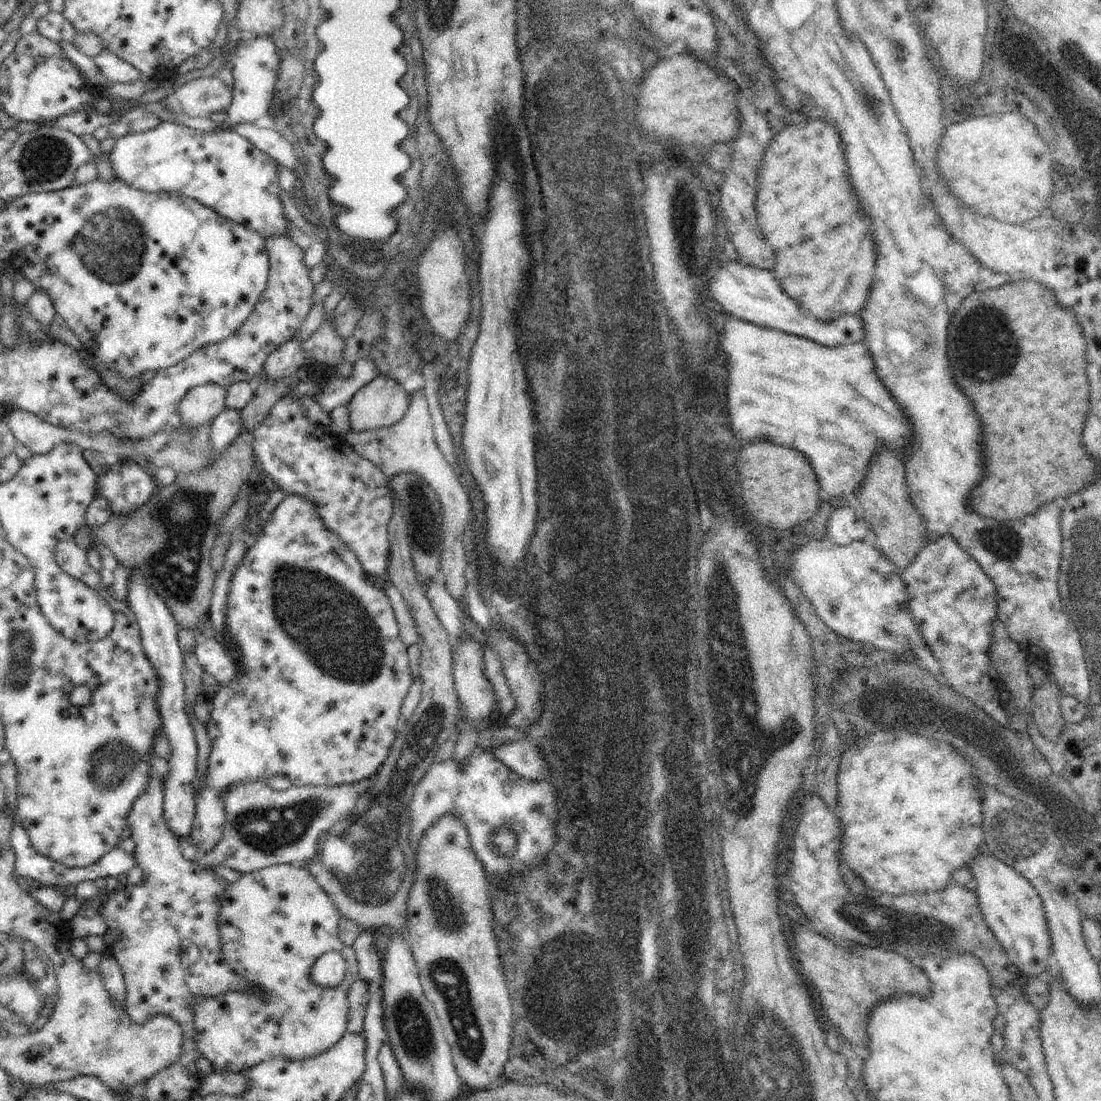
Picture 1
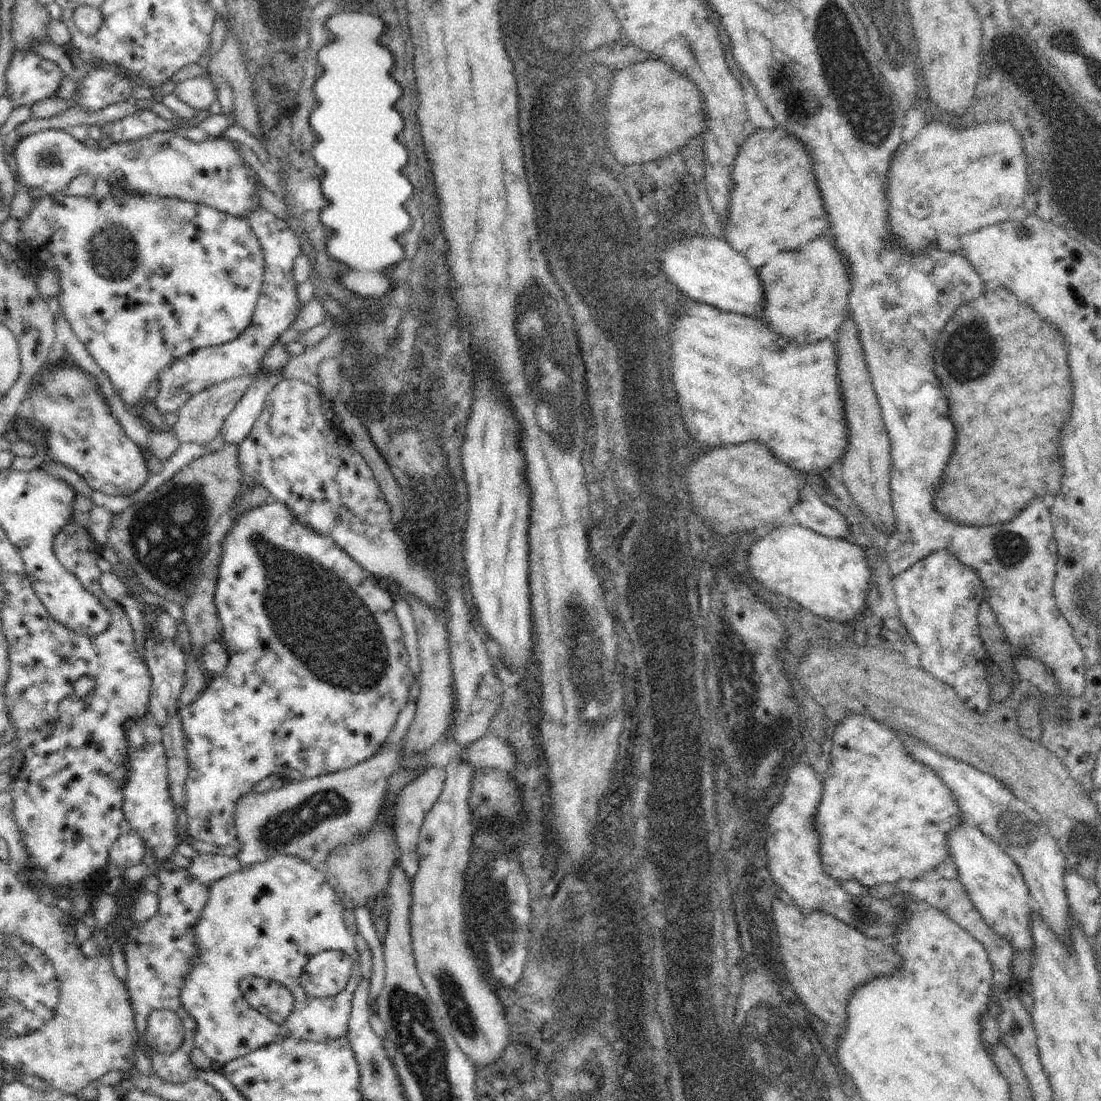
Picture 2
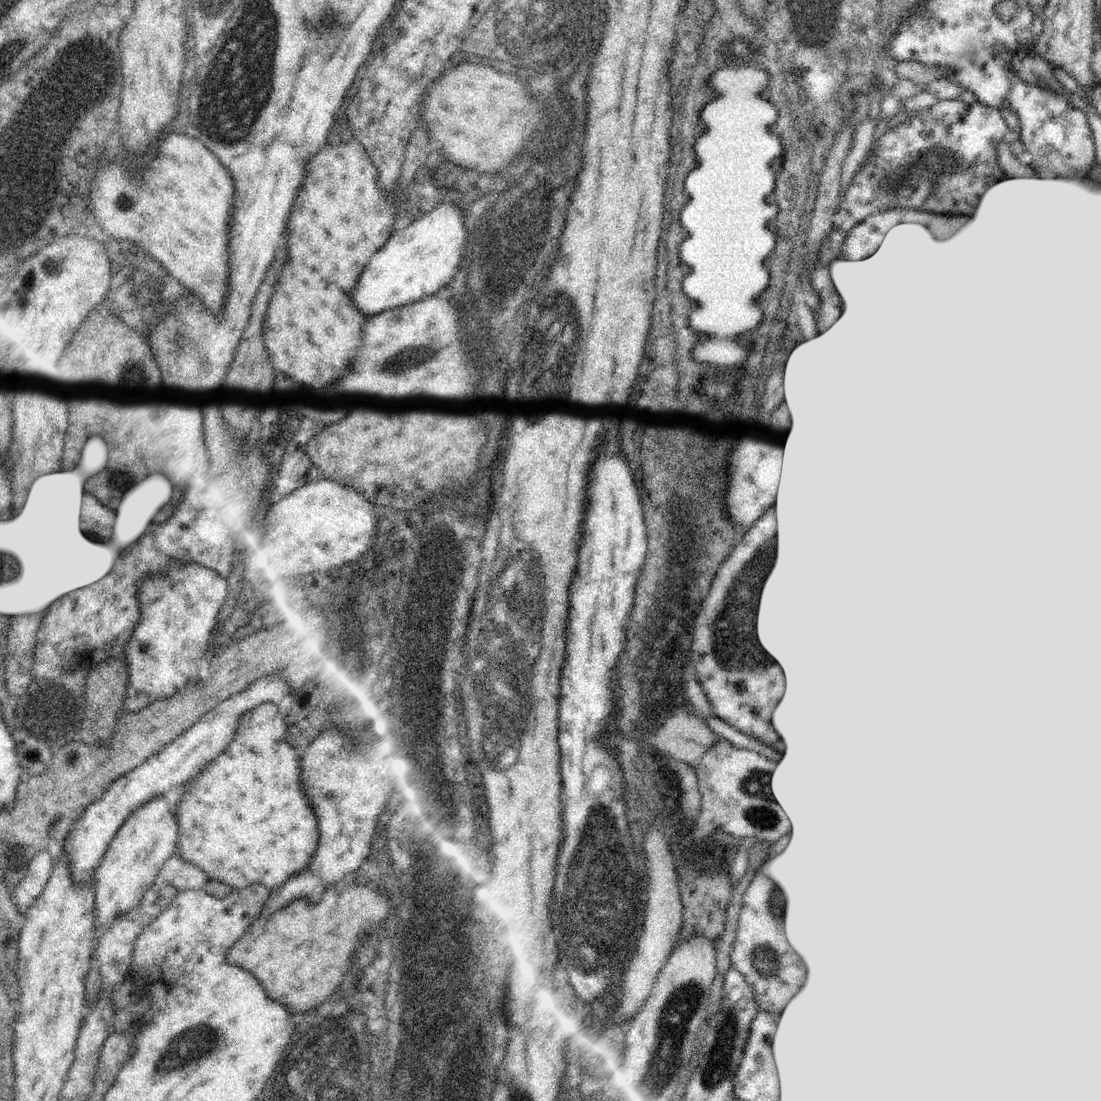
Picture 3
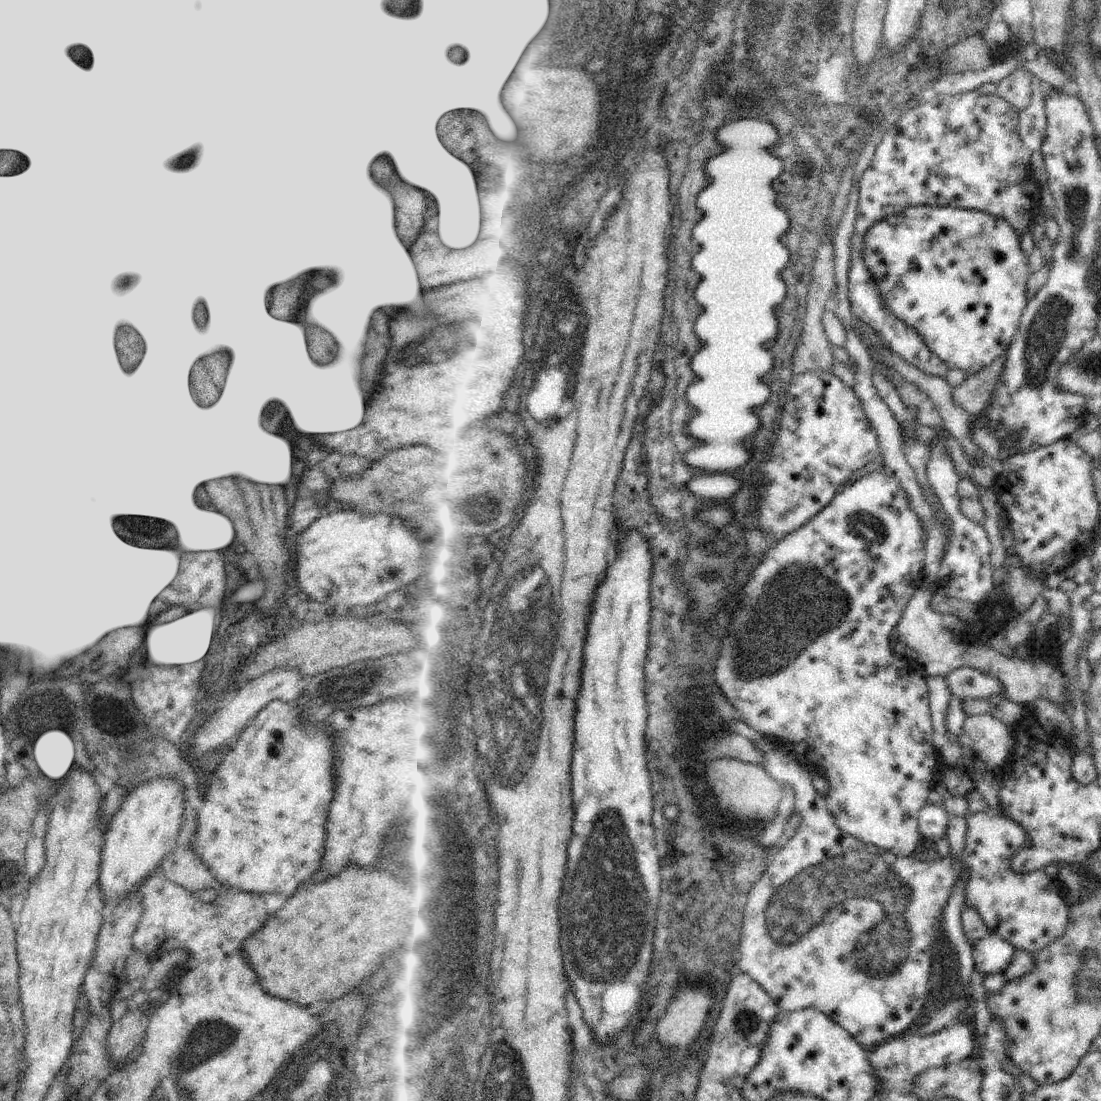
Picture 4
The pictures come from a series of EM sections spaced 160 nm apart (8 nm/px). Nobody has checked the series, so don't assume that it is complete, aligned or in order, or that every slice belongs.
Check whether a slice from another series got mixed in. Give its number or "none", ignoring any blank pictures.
none

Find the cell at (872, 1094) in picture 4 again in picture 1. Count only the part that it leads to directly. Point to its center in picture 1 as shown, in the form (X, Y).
(297, 1100)

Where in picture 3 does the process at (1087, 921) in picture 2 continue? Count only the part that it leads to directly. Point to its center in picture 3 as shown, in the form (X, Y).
(28, 890)

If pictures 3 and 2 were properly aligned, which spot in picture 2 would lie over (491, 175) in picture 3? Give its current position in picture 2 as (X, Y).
(600, 172)

